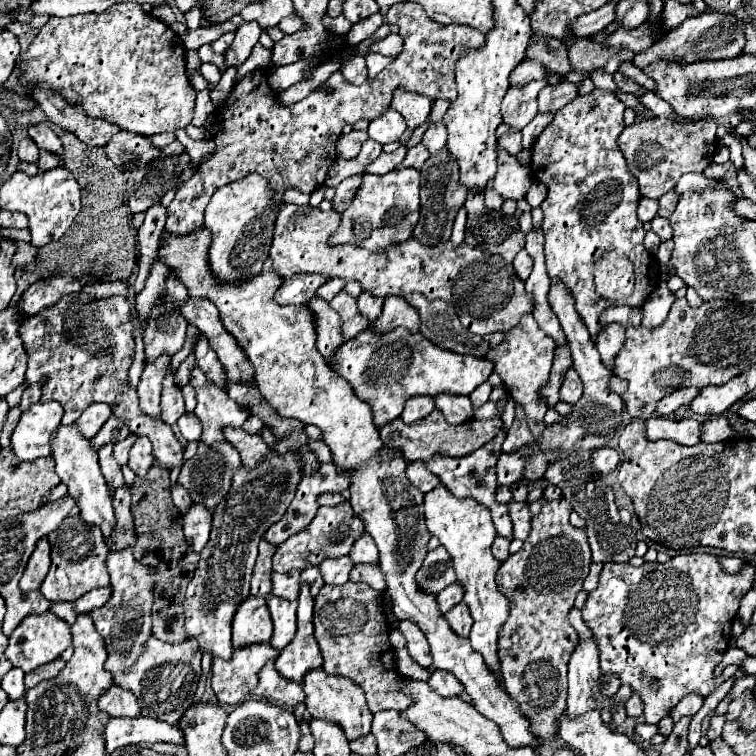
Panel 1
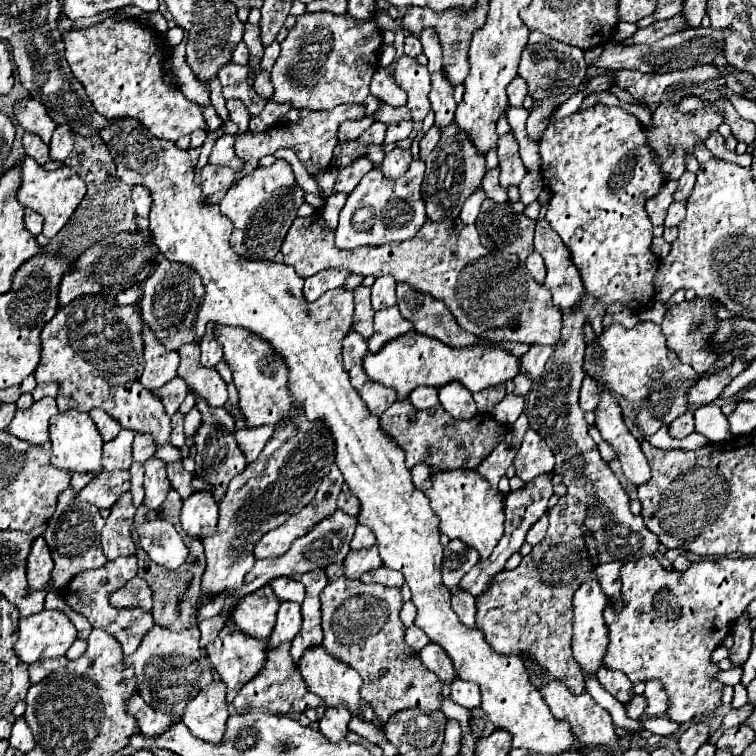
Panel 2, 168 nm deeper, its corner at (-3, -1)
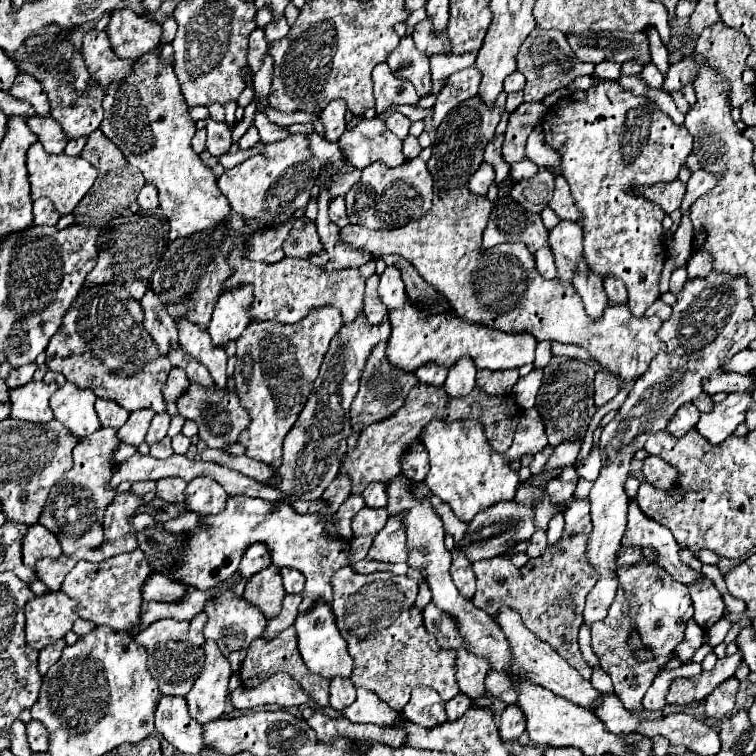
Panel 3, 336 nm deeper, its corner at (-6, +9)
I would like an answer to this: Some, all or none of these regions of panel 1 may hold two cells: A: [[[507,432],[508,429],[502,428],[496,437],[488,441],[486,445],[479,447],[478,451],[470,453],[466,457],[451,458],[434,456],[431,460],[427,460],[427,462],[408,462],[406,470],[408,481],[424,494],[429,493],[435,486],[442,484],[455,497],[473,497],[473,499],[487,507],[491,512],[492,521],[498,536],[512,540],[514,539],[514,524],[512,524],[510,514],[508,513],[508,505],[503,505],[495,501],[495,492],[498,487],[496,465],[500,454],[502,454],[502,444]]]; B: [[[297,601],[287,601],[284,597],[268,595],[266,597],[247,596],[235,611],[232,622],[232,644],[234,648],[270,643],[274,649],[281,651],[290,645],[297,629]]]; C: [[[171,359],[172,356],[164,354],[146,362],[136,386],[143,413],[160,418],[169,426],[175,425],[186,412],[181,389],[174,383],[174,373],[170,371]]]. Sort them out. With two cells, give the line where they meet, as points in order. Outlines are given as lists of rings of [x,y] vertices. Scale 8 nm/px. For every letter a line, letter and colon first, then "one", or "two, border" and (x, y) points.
A: two, border (424, 462), (433, 473), (440, 483)
B: two, border (266, 597), (265, 600), (273, 626), (269, 639), (270, 642)
C: two, border (169, 371), (162, 380), (160, 417)

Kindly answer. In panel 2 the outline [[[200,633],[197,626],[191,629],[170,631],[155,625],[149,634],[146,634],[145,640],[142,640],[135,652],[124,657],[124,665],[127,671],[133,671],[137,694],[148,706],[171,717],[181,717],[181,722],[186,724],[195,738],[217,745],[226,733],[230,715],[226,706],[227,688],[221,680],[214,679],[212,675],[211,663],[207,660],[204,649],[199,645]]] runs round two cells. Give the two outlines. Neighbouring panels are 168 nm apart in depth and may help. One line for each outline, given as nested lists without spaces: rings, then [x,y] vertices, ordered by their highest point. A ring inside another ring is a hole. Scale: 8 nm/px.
[[[155,625],[135,652],[124,657],[125,669],[133,671],[137,694],[148,706],[171,717],[181,717],[190,700],[215,680],[211,663],[199,645],[200,633],[197,626],[170,631]]]
[[[215,679],[190,700],[181,722],[186,724],[195,738],[217,745],[226,733],[230,715],[226,705],[227,688],[221,680]]]

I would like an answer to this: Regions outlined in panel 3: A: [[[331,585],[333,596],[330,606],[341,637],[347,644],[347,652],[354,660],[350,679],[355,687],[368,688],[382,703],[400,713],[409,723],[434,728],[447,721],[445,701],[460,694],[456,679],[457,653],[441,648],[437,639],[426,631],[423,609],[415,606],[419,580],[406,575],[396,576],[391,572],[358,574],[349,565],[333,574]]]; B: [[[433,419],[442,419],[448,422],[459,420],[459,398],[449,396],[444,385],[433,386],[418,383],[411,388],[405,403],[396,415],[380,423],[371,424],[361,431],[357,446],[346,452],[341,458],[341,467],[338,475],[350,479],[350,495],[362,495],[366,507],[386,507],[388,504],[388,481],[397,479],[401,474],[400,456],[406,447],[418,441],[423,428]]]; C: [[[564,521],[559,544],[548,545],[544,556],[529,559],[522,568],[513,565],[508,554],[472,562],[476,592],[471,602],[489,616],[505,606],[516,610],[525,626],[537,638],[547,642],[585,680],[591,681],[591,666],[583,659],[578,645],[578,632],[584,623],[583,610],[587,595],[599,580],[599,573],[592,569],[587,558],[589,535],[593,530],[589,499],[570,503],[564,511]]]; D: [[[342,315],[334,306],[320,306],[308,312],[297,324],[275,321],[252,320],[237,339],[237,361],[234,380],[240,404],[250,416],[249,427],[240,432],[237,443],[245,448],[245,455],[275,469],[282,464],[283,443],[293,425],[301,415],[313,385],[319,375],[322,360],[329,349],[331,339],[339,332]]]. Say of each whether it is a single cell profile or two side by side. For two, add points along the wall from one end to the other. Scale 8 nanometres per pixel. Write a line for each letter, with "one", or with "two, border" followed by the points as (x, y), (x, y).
A: two, border (444, 701), (432, 687), (418, 685), (411, 692), (408, 702), (401, 710), (401, 713)
B: two, border (387, 483), (372, 481), (363, 490), (362, 495)
C: one
D: one

